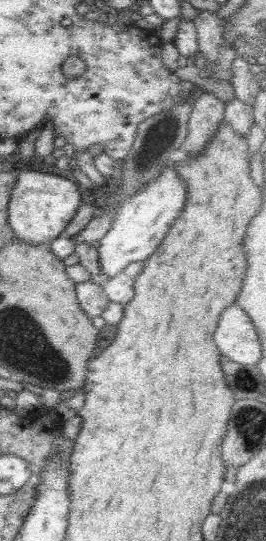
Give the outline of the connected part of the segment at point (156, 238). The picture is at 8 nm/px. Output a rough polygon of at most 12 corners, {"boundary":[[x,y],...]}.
{"boundary":[[168,162],[116,207],[96,248],[102,272],[150,257],[185,208]]}

